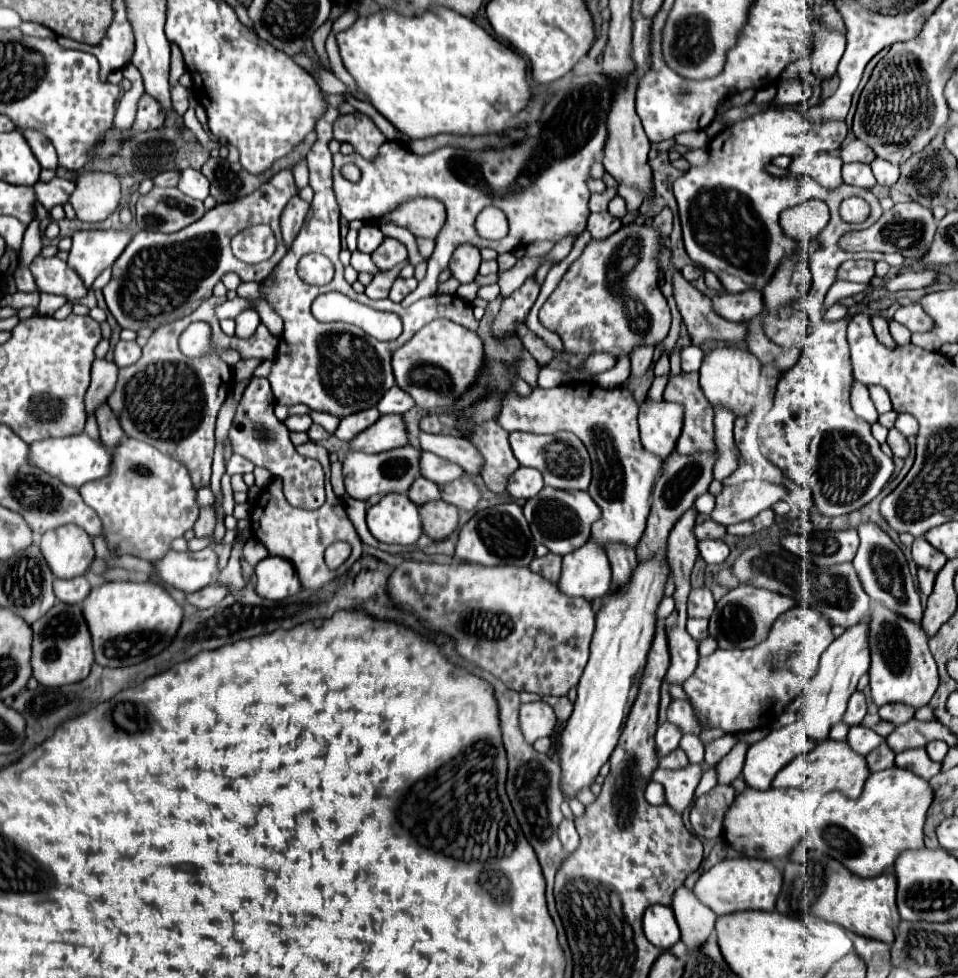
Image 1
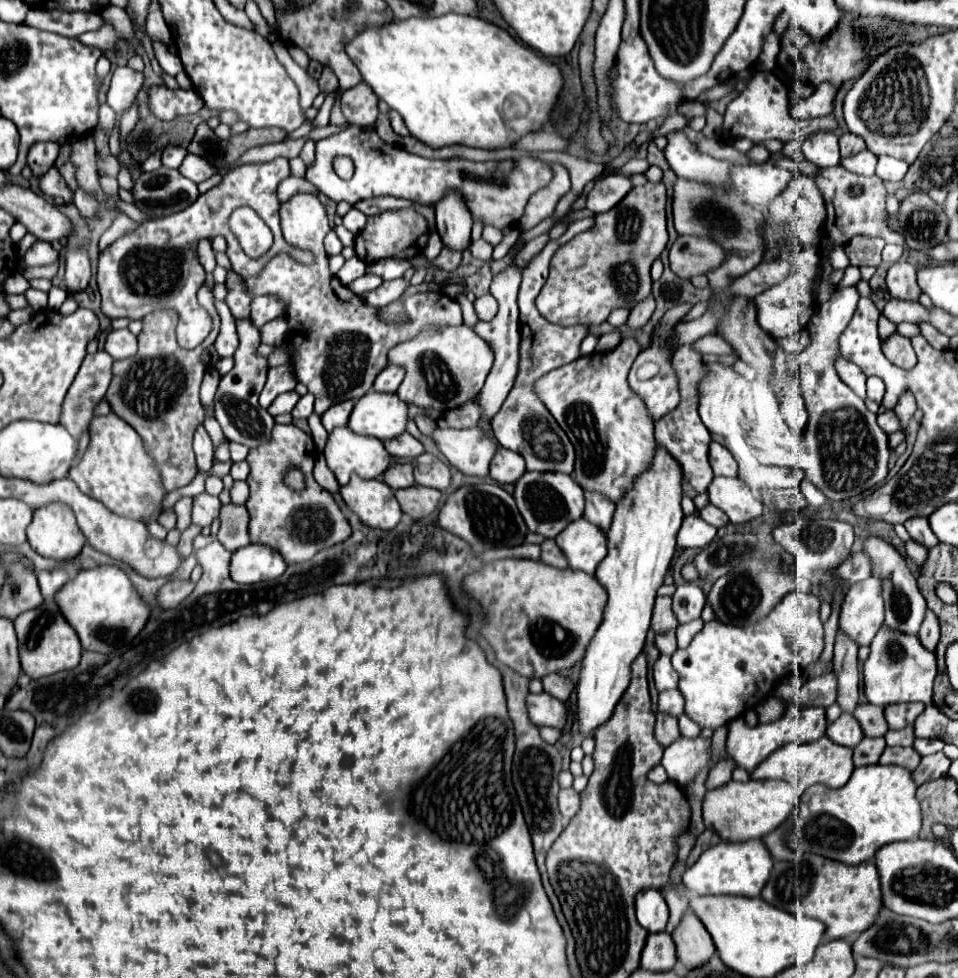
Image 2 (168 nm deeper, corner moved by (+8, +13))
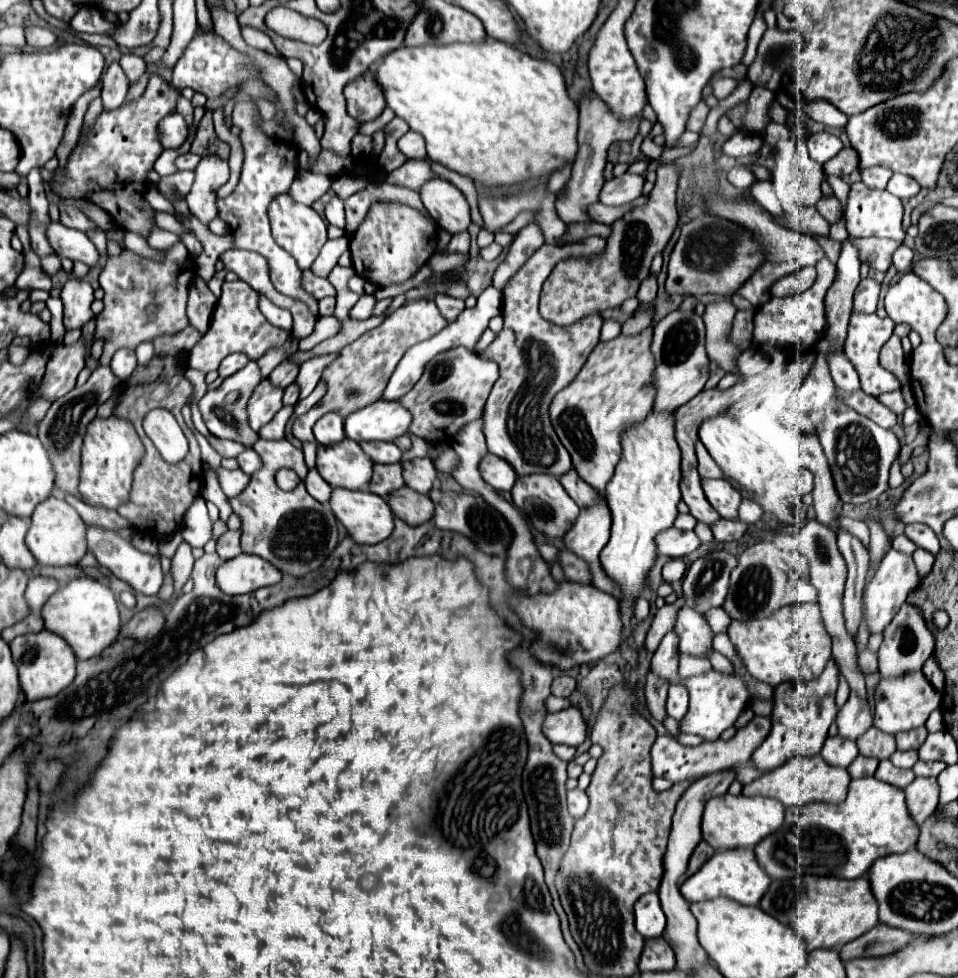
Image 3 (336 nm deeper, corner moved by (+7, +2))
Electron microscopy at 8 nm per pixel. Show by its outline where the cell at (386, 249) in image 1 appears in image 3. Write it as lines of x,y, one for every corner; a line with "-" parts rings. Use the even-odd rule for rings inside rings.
376,203
370,207
364,223
350,237
352,267
366,281
376,281
378,287
402,283
432,257
436,249
436,227
416,209
398,203

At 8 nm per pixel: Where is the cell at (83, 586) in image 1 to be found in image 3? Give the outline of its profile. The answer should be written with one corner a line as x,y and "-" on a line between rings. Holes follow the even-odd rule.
32,577
26,589
26,601
34,611
40,611
44,603
60,589
58,581
52,577

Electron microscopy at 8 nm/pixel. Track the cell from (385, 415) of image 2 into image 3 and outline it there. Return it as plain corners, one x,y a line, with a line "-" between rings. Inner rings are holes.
376,401
346,417
346,437
352,441
394,441
408,433
412,415
398,401

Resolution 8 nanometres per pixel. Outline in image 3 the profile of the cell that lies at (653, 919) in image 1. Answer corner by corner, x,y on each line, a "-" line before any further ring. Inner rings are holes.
648,893
636,901
636,929
642,937
654,939
660,937
666,927
664,911
656,893

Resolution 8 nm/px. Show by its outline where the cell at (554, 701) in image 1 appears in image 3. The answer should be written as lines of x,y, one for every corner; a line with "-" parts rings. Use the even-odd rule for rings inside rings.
560,675
552,681
552,695
556,695
556,697
568,699
574,693
574,689
576,689
576,681
568,675

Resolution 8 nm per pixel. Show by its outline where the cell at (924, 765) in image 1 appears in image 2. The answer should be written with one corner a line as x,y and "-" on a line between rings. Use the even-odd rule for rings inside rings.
885,748
883,756
881,756
881,764
895,764
895,766
903,766
907,770
915,770
919,766
921,756
913,750
913,748

